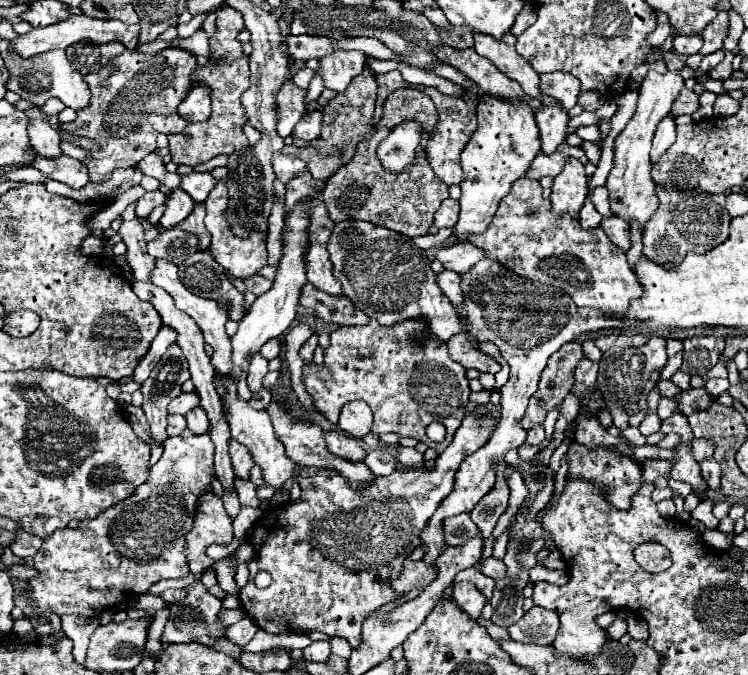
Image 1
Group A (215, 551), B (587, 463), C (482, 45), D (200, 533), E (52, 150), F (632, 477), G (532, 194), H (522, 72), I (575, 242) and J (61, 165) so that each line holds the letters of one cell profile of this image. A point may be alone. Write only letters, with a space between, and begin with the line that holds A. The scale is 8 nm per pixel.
A
B F
C H
D
E
G I
J

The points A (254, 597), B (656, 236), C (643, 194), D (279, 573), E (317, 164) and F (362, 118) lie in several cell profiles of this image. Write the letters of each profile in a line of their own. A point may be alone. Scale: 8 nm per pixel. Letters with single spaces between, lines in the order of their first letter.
A D
B
C
E F

